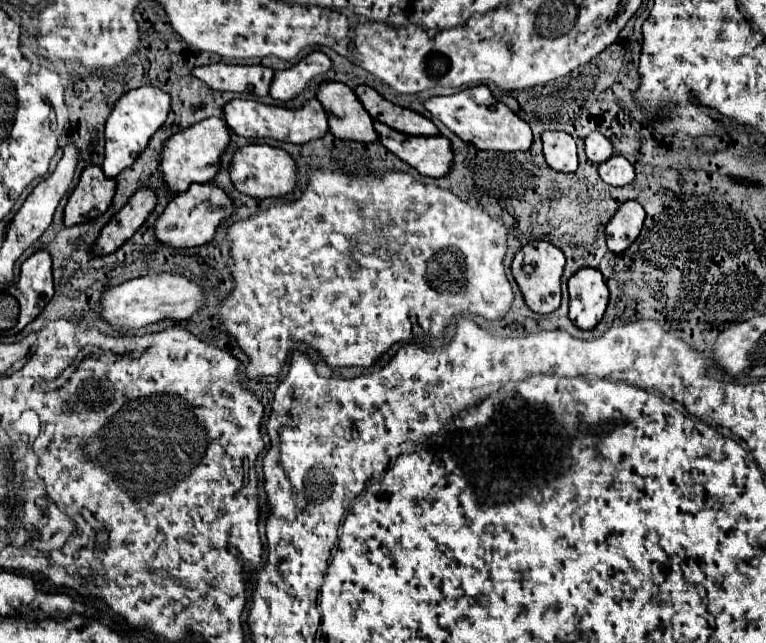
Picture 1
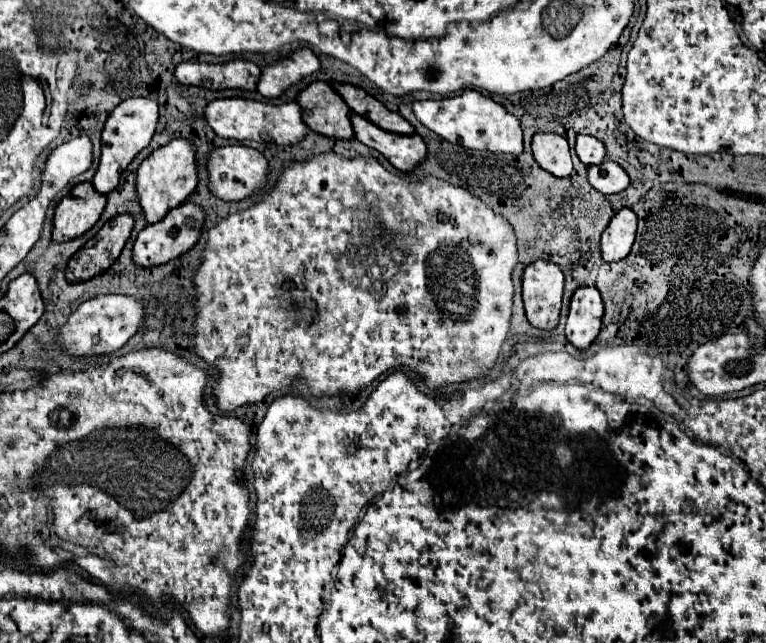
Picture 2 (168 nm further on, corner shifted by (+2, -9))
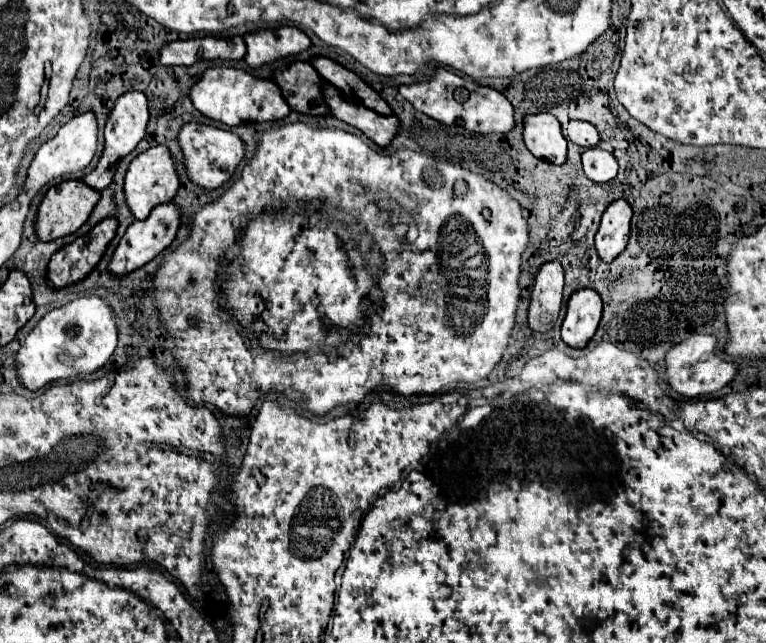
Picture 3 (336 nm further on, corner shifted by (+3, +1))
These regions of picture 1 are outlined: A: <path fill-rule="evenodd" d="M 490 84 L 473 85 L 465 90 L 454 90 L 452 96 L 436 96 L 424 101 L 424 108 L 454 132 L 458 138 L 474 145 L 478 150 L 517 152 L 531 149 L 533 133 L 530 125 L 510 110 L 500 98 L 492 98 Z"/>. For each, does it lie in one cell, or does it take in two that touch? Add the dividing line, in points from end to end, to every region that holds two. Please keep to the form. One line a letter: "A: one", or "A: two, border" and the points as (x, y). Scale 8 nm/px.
A: one

